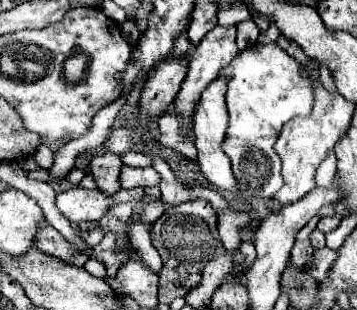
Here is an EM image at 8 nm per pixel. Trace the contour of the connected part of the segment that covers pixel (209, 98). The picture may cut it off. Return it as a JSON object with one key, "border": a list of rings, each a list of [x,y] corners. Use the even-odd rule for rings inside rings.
{"border":[[[218,75],[200,93],[200,99],[196,101],[196,109],[192,115],[192,123],[194,123],[192,131],[194,131],[194,145],[198,149],[198,163],[206,175],[206,179],[220,191],[236,191],[236,179],[230,171],[230,159],[226,157],[226,153],[220,147],[220,143],[226,135],[226,125],[228,125],[228,113],[226,113],[226,101],[224,101],[226,85],[228,85],[228,75]]]}

